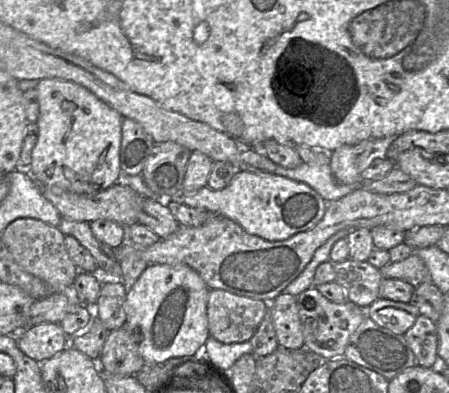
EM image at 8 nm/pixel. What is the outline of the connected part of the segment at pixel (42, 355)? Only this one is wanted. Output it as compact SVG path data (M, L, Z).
M44 322L16 334L18 347L39 363L55 356L70 345L70 339L59 323Z

